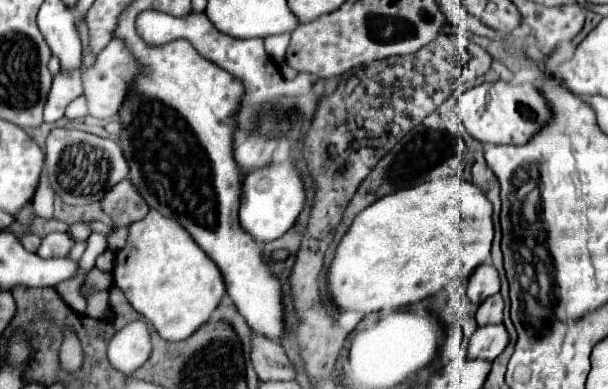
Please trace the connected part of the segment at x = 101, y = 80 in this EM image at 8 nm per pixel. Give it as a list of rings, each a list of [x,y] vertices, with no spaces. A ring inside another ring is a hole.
[[[111,39],[109,45],[99,53],[95,65],[89,67],[89,69],[81,69],[83,95],[87,99],[89,115],[97,117],[97,119],[109,119],[109,117],[113,117],[119,111],[119,107],[121,107],[121,103],[125,99],[125,87],[129,85],[129,81],[133,79],[133,75],[137,75],[137,63],[129,55],[129,51],[123,45],[123,41]]]

